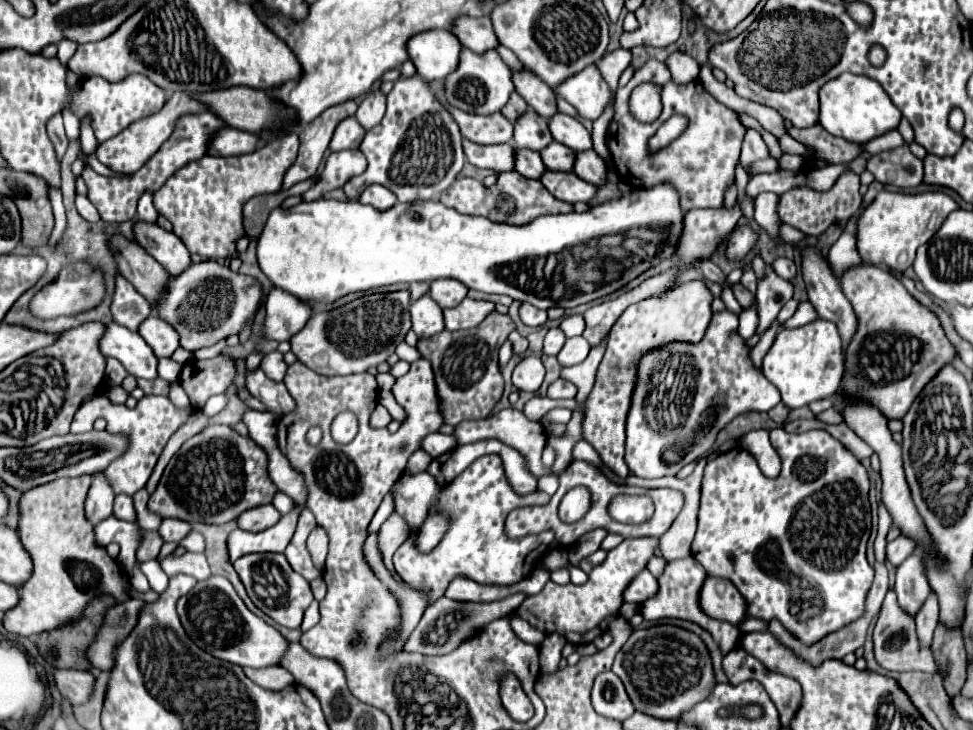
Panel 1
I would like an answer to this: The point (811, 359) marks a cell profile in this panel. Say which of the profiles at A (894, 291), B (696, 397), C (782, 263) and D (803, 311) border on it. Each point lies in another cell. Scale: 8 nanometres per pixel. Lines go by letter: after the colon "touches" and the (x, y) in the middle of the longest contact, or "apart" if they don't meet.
A: touches (842, 372)
B: touches (771, 383)
C: apart
D: touches (801, 326)

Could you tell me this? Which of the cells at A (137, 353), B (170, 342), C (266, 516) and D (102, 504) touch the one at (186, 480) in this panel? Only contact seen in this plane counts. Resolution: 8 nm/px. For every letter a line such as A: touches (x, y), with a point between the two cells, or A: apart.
A: apart
B: apart
C: touches (249, 509)
D: apart

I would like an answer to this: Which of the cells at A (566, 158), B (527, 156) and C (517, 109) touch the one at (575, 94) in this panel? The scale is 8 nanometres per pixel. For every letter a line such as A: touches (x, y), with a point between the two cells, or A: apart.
A: apart
B: apart
C: apart

